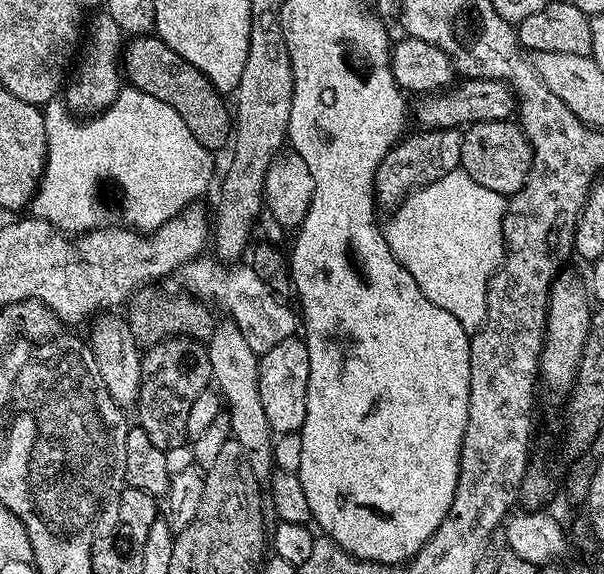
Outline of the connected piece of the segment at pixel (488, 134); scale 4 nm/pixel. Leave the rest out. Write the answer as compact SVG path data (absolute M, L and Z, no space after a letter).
M512 120L469 125L462 134L461 171L466 172L474 182L505 196L511 196L523 188L531 170L533 158L531 146L521 127Z

